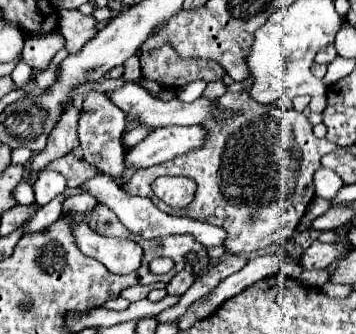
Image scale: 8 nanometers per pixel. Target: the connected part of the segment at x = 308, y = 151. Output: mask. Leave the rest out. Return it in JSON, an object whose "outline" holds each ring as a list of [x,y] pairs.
{"outline":[[[226,93],[216,101],[218,101],[220,107],[240,109],[242,115],[238,115],[236,119],[220,121],[220,123],[210,119],[208,123],[204,123],[204,127],[208,129],[208,141],[202,149],[190,151],[182,157],[160,163],[156,167],[136,171],[128,179],[124,191],[130,193],[130,195],[154,197],[150,183],[156,177],[162,177],[162,175],[192,177],[198,183],[198,191],[196,191],[194,201],[188,207],[170,209],[170,207],[166,207],[164,201],[156,201],[156,207],[160,207],[160,211],[170,213],[170,215],[190,217],[190,219],[212,223],[212,225],[218,225],[218,227],[226,229],[228,231],[228,239],[226,239],[228,253],[252,253],[252,251],[268,249],[270,245],[274,245],[278,241],[284,241],[284,239],[290,239],[294,235],[300,219],[304,217],[310,201],[314,199],[312,175],[320,169],[320,159],[326,153],[334,151],[336,145],[330,143],[328,139],[316,139],[314,133],[312,133],[312,125],[308,121],[308,117],[304,113],[296,113],[294,109],[282,111],[278,107],[260,105],[254,99],[250,99],[248,93]]]}

